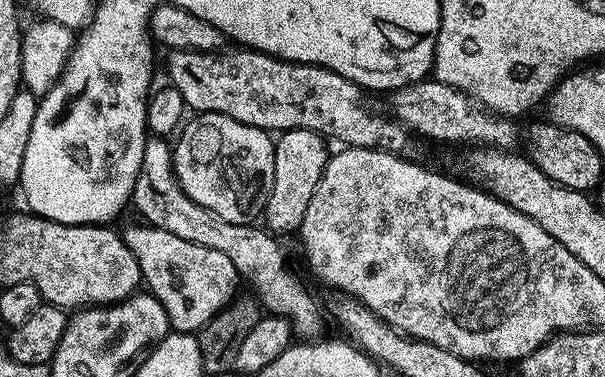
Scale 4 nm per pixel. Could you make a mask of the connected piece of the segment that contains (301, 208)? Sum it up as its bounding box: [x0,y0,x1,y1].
[263,130,331,235]

